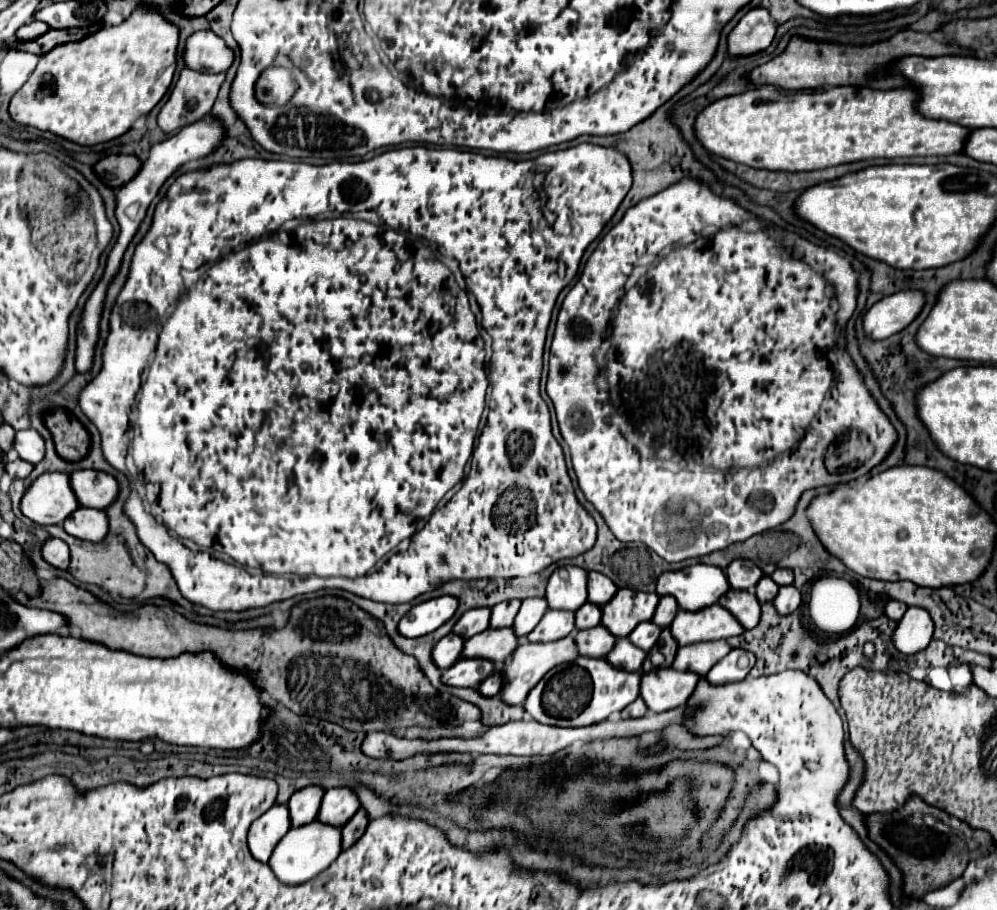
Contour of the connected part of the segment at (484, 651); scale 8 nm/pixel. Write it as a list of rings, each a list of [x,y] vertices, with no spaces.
[[[512,627],[486,629],[466,639],[462,657],[482,657],[494,663],[504,663],[518,649],[518,645],[520,645],[520,637],[514,633]]]

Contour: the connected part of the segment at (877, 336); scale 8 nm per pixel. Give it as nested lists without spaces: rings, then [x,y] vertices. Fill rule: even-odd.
[[[900,291],[876,301],[862,319],[868,339],[880,341],[902,331],[922,309],[924,295],[920,291]]]

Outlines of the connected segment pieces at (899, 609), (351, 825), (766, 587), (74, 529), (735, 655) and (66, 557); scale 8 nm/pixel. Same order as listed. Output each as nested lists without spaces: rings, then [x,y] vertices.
[[[888,601],[886,603],[886,609],[884,609],[884,615],[888,619],[892,619],[892,621],[898,621],[906,613],[906,609],[908,609],[908,605],[902,603],[902,601]]]
[[[358,809],[358,813],[342,827],[342,849],[352,847],[364,835],[366,825],[368,825],[366,813],[364,813],[364,809]]]
[[[764,575],[764,577],[758,581],[758,585],[754,587],[754,591],[756,591],[756,597],[758,597],[760,603],[764,603],[764,601],[774,601],[774,597],[778,595],[778,585],[776,585],[770,577]]]
[[[80,507],[78,511],[74,511],[74,515],[70,515],[62,525],[70,535],[84,541],[94,541],[94,543],[106,539],[110,531],[106,511],[88,509],[88,507]]]
[[[732,649],[720,663],[716,663],[708,671],[706,679],[710,685],[726,685],[726,683],[742,681],[750,673],[754,663],[756,663],[754,653],[746,649]]]
[[[48,539],[42,547],[42,555],[50,565],[58,569],[68,569],[70,565],[70,549],[62,539]]]

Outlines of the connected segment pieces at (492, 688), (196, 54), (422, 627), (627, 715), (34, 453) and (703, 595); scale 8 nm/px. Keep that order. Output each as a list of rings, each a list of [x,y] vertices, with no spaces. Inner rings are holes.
[[[492,673],[482,685],[480,685],[480,693],[486,695],[486,697],[492,697],[492,695],[498,695],[502,691],[502,685],[504,685],[504,677],[502,673]]]
[[[198,31],[186,41],[184,61],[202,73],[226,73],[234,63],[234,51],[212,31]]]
[[[442,595],[442,597],[422,601],[408,611],[408,615],[402,619],[398,629],[406,637],[432,633],[440,625],[444,625],[454,615],[456,609],[458,609],[458,599],[452,595]]]
[[[638,697],[634,703],[630,703],[630,707],[626,707],[620,715],[622,715],[622,719],[632,719],[632,717],[644,717],[648,713],[648,707],[646,707],[646,703]]]
[[[26,429],[26,431],[16,433],[14,451],[20,455],[20,459],[36,465],[36,463],[40,463],[44,459],[46,445],[44,445],[42,435],[36,429]]]
[[[704,563],[680,571],[664,571],[656,579],[656,593],[676,597],[680,609],[686,611],[698,611],[716,603],[726,589],[730,585],[724,571]]]

